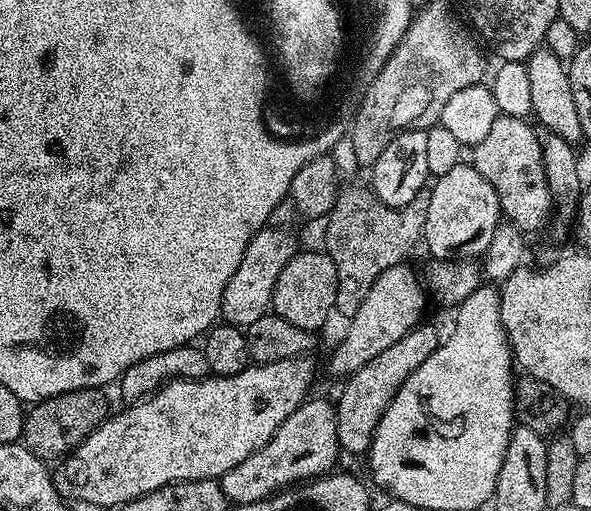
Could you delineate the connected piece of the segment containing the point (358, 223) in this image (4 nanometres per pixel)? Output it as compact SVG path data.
M344 187L335 205L325 217L327 223L327 245L325 251L333 266L337 266L337 298L335 312L350 318L357 306L365 302L365 294L373 287L373 282L393 266L404 263L407 255L423 239L425 214L429 214L430 191L424 190L404 208L390 208L382 204L375 193L363 188Z

